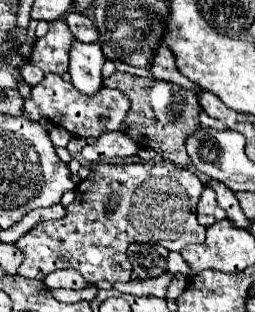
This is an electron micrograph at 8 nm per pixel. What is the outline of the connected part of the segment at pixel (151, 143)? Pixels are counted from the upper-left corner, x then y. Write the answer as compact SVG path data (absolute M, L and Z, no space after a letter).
M115 72L113 76L103 80L103 86L121 90L129 100L131 108L123 122L123 130L131 136L139 146L153 148L161 158L169 162L177 162L177 166L189 166L191 160L185 152L185 138L199 128L199 102L195 92L183 90L175 84L167 84L163 80L141 78L125 72Z

